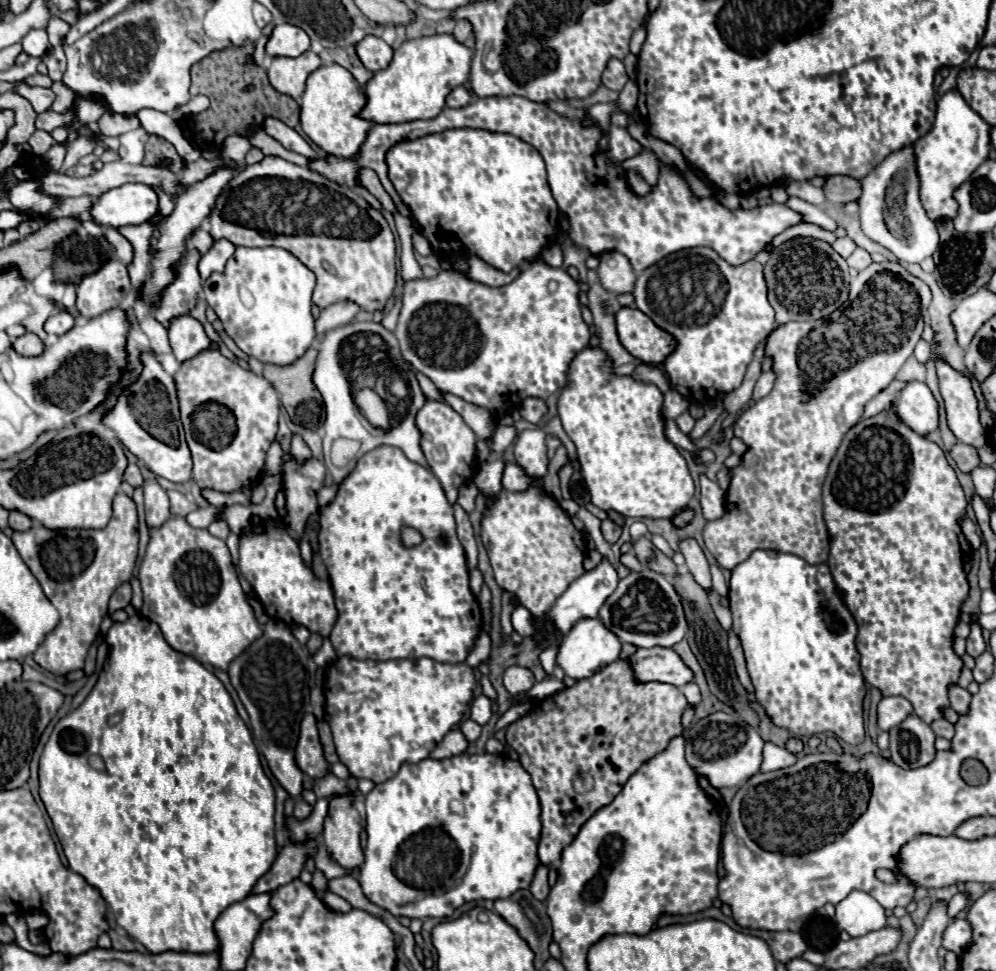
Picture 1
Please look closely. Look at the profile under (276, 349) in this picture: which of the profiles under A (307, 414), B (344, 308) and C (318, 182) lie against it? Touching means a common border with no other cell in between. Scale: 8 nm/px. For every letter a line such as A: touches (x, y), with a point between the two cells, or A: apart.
A: touches (292, 362)
B: touches (315, 329)
C: touches (293, 256)

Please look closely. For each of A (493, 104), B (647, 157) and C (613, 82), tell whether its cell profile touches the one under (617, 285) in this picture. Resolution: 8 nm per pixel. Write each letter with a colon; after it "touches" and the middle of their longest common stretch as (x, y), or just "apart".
A: touches (625, 256)
B: apart
C: apart

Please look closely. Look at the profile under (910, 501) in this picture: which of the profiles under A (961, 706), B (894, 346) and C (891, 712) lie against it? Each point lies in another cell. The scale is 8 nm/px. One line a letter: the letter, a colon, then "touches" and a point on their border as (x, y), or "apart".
A: touches (948, 694)
B: touches (822, 488)
C: touches (903, 698)

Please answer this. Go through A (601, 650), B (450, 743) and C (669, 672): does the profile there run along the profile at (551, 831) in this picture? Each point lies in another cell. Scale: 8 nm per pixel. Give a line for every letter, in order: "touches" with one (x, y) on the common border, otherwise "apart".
A: touches (598, 670)
B: apart
C: touches (651, 681)

